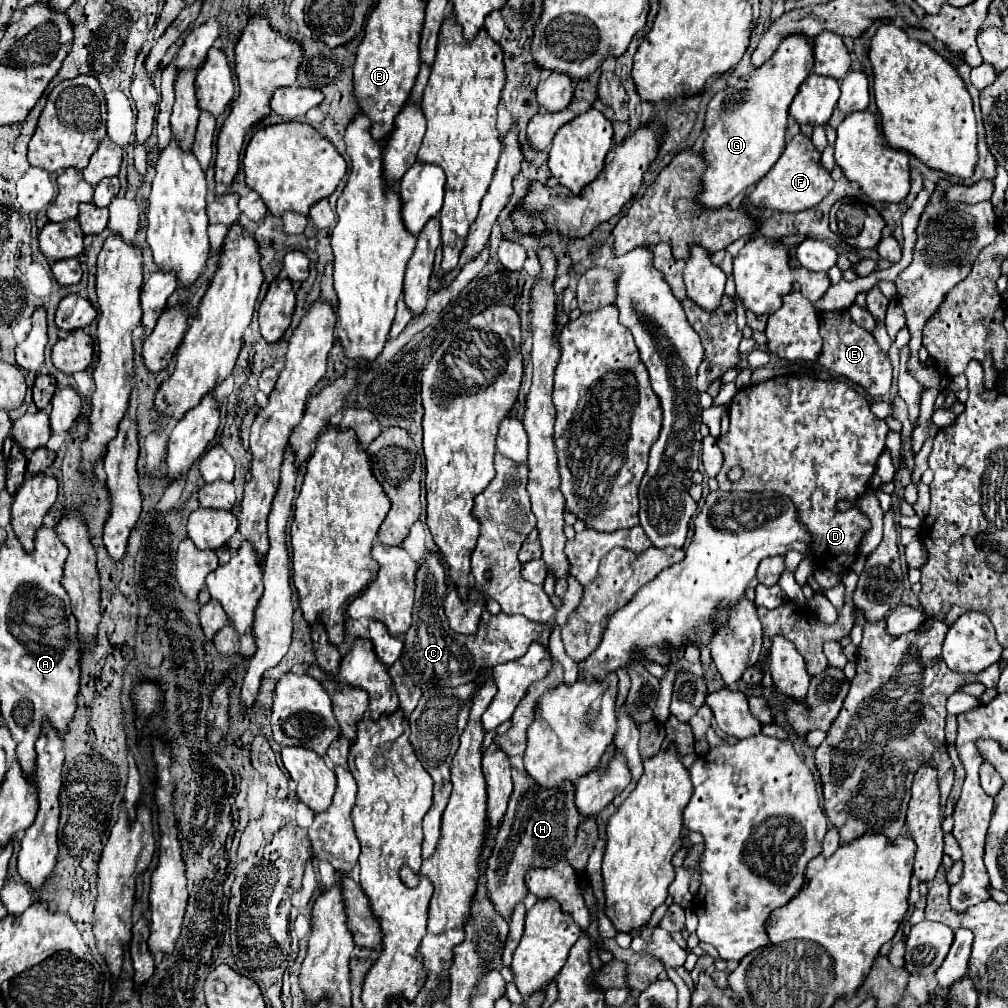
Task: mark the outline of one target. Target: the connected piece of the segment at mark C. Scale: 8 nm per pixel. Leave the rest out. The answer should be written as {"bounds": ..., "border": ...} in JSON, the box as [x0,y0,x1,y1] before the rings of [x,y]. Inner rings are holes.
{"bounds":[402,552,554,690],"border":[[[426,552],[426,558],[416,572],[414,622],[406,632],[406,650],[402,654],[402,664],[406,666],[406,672],[410,674],[410,678],[418,688],[426,690],[432,688],[434,684],[442,686],[468,684],[476,680],[482,670],[524,656],[530,642],[542,642],[542,646],[548,648],[550,630],[554,630],[554,626],[538,626],[526,620],[524,616],[506,616],[504,612],[490,614],[488,610],[484,610],[484,614],[480,616],[480,630],[474,636],[454,634],[446,624],[442,608],[444,592],[446,592],[446,570],[440,564],[440,556]]]}

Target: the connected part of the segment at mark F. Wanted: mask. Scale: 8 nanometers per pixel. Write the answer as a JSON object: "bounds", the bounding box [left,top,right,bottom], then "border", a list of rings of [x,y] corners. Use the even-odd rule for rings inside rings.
{"bounds":[748,134,834,212],"border":[[[796,134],[792,140],[786,142],[786,148],[778,162],[770,168],[770,172],[758,182],[754,192],[750,192],[748,200],[754,206],[766,206],[784,212],[800,212],[806,208],[816,206],[834,186],[830,172],[820,162],[820,152],[814,148],[810,136]]]}

